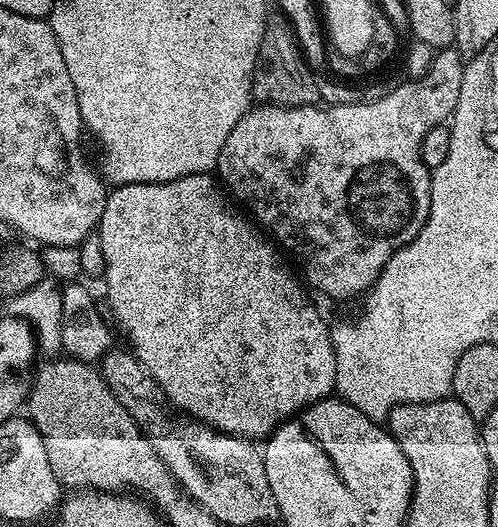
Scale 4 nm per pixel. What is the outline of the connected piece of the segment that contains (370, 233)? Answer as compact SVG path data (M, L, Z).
M449 47L439 50L433 56L426 75L405 80L405 85L399 86L397 84L385 98L378 99L377 102L362 101L350 105L325 104L323 107L319 104L290 107L289 105L260 103L249 108L248 112L242 115L242 119L238 119L238 123L234 123L234 131L230 131L226 143L222 143L222 151L216 160L215 172L218 174L223 188L237 202L240 200L245 205L243 208L275 238L279 248L284 251L289 249L292 252L293 258L291 257L291 260L295 262L298 269L298 264L300 264L301 270L299 269L299 272L302 274L303 280L313 290L316 288L318 292L325 293L326 296L333 297L336 301L348 301L351 297L358 296L357 298L359 298L361 295L367 294L368 290L372 288L372 284L378 279L378 275L386 267L388 260L422 231L430 211L430 187L432 186L431 172L426 167L426 163L422 163L422 155L420 154L422 139L426 135L426 131L430 131L436 125L445 124L451 118L458 103L458 95L462 91L462 75L465 64L466 62L460 57L459 51L455 47Z

